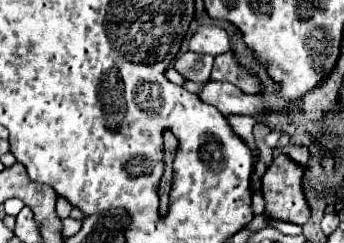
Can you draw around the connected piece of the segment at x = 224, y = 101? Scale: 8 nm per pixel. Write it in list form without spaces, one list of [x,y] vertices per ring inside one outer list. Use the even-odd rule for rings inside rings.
[[[209,81],[203,85],[201,91],[197,91],[197,97],[213,107],[217,107],[225,117],[239,113],[239,115],[251,115],[253,119],[263,117],[263,95],[247,95],[235,85]]]

